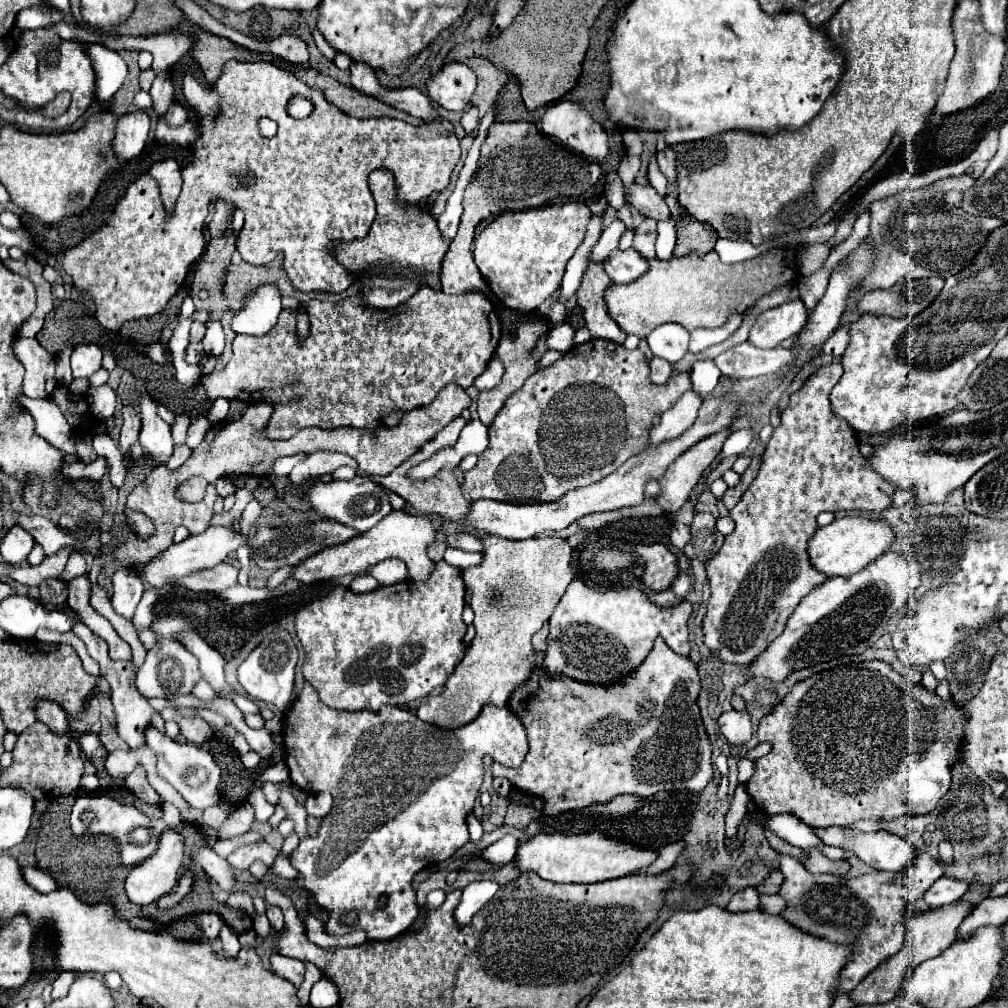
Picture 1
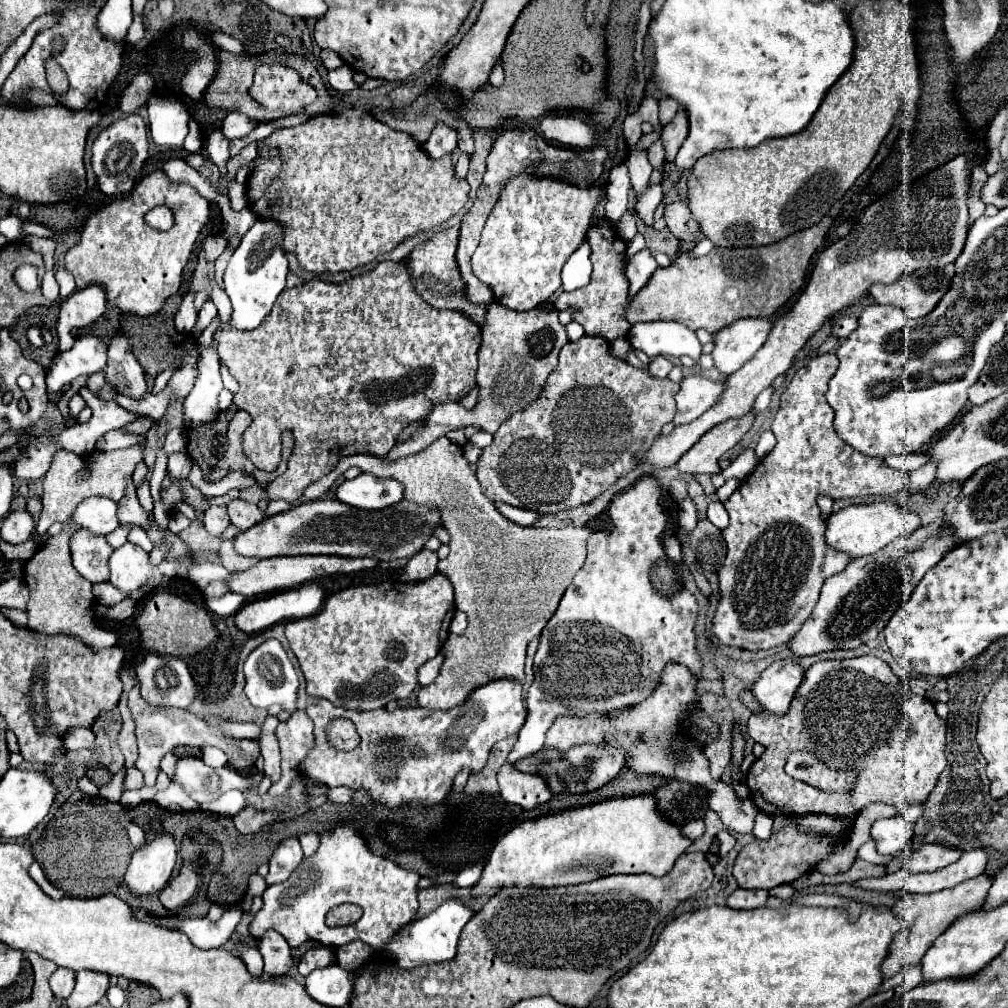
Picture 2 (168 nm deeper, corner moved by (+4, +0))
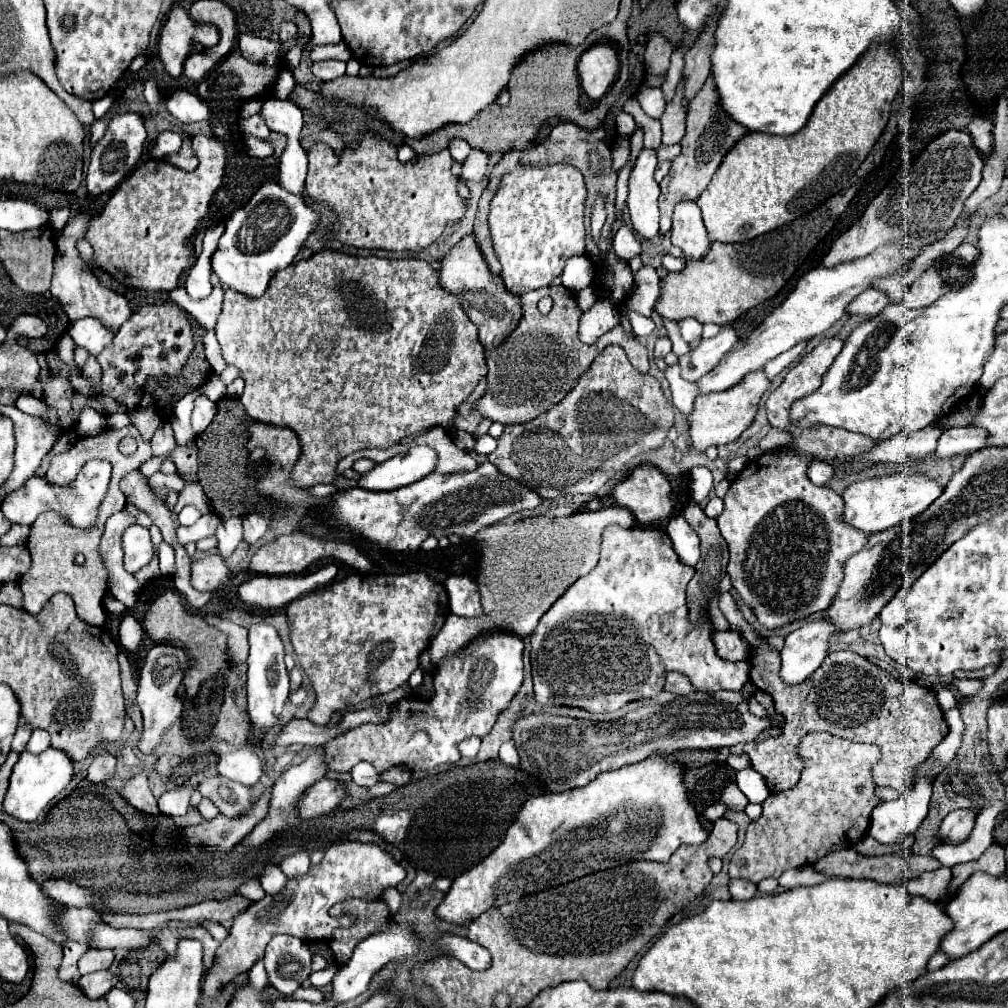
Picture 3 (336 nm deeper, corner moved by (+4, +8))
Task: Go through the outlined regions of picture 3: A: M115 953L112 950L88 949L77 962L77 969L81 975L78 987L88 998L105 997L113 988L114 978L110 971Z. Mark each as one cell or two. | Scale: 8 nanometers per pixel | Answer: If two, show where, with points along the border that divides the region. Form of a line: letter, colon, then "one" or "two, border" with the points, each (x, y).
A: two, border (109, 971), (107, 969), (94, 971), (81, 976)

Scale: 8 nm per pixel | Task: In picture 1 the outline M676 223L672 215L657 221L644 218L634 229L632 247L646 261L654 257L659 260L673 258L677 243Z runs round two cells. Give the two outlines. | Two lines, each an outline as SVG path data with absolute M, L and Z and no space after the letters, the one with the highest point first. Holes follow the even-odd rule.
M672 215L657 219L657 239L655 242L655 257L659 260L668 260L674 257L674 249L677 243L677 232Z
M644 218L634 229L632 247L646 261L655 257L655 242L657 239L657 221Z

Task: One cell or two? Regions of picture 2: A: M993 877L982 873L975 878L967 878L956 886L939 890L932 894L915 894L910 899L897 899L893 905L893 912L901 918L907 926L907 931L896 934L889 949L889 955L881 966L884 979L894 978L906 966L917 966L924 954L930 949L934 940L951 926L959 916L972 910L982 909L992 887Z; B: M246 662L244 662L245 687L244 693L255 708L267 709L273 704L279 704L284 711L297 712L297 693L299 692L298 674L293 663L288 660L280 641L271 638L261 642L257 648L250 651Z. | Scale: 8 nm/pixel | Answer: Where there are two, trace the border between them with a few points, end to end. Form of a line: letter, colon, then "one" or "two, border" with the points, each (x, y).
A: one
B: one

